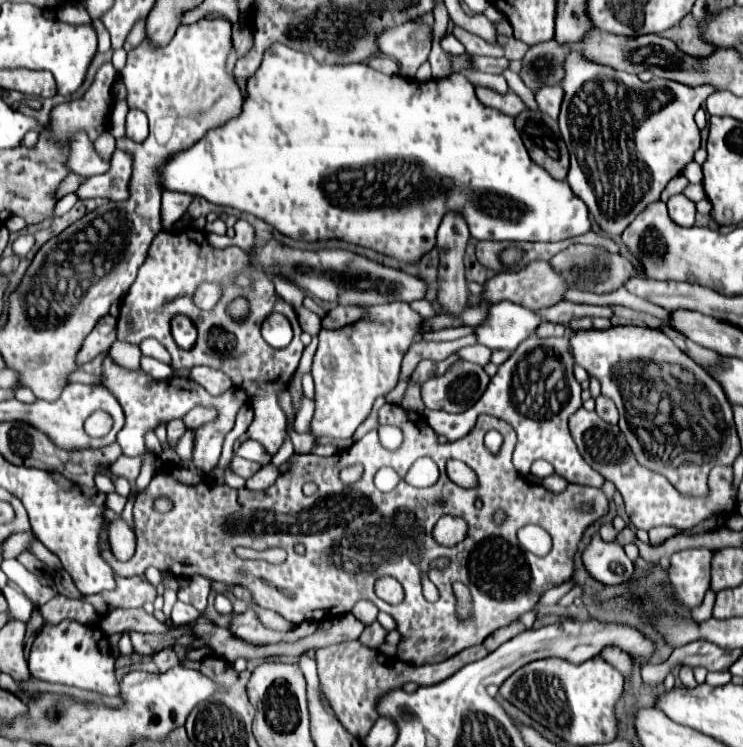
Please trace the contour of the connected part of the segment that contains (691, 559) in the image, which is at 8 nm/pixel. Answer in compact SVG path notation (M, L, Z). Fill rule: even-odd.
M692 548L672 556L672 568L668 572L672 600L692 610L704 598L710 588L710 558L714 550Z

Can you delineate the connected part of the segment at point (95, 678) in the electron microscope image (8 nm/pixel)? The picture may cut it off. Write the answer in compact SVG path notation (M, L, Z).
M64 620L60 624L44 622L32 644L27 662L32 676L38 680L96 690L104 696L120 694L120 684L114 672L116 660L112 656L108 636L98 626L80 624L76 620Z

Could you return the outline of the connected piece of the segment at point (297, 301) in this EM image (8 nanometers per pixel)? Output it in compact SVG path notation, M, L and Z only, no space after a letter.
M278 274L272 276L272 282L274 282L276 292L278 292L278 294L288 302L288 304L292 304L294 308L300 308L300 306L302 306L304 292L302 292L296 284L292 284L290 280L286 280L284 276L278 276Z

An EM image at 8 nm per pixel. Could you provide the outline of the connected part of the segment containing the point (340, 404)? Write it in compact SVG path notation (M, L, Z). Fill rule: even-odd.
M388 302L372 306L368 314L364 314L360 320L342 326L338 330L320 330L320 346L314 354L314 362L311 366L311 375L314 381L314 418L310 422L312 436L332 436L332 438L350 438L356 428L364 422L364 418L370 414L374 402L378 396L388 394L400 374L400 362L406 354L406 350L412 344L414 332L420 330L422 316L416 314L408 304L404 302Z

